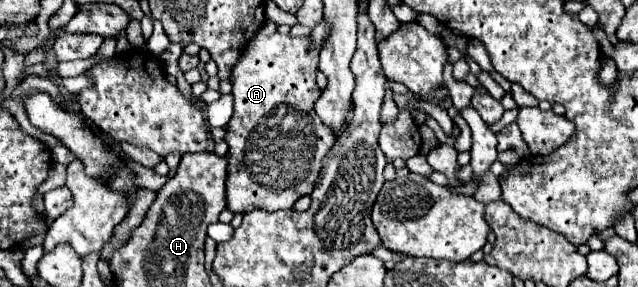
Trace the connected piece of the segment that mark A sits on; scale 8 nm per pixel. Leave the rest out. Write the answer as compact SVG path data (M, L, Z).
M275 32L273 36L255 34L243 50L237 66L231 72L235 110L227 124L225 140L229 144L229 166L227 166L227 208L233 214L247 214L255 208L277 212L289 210L293 204L309 194L319 178L321 160L335 144L331 130L315 116L313 102L321 96L315 84L319 54L311 50L309 38L293 38Z

